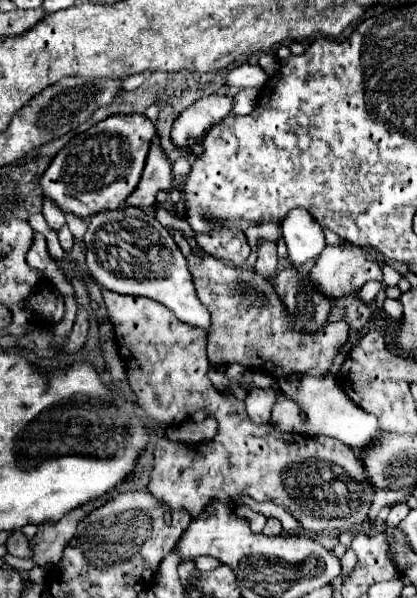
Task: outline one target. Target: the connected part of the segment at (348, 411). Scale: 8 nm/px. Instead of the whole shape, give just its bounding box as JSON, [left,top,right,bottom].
[282,374,380,452]

